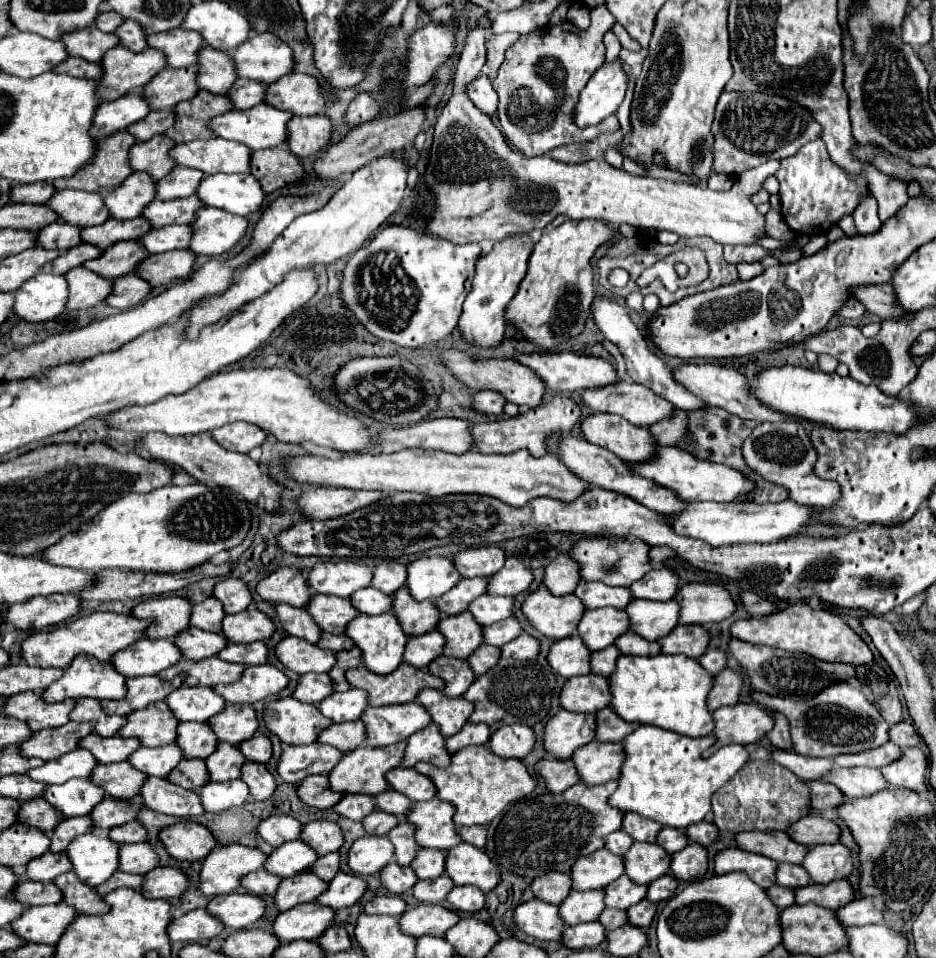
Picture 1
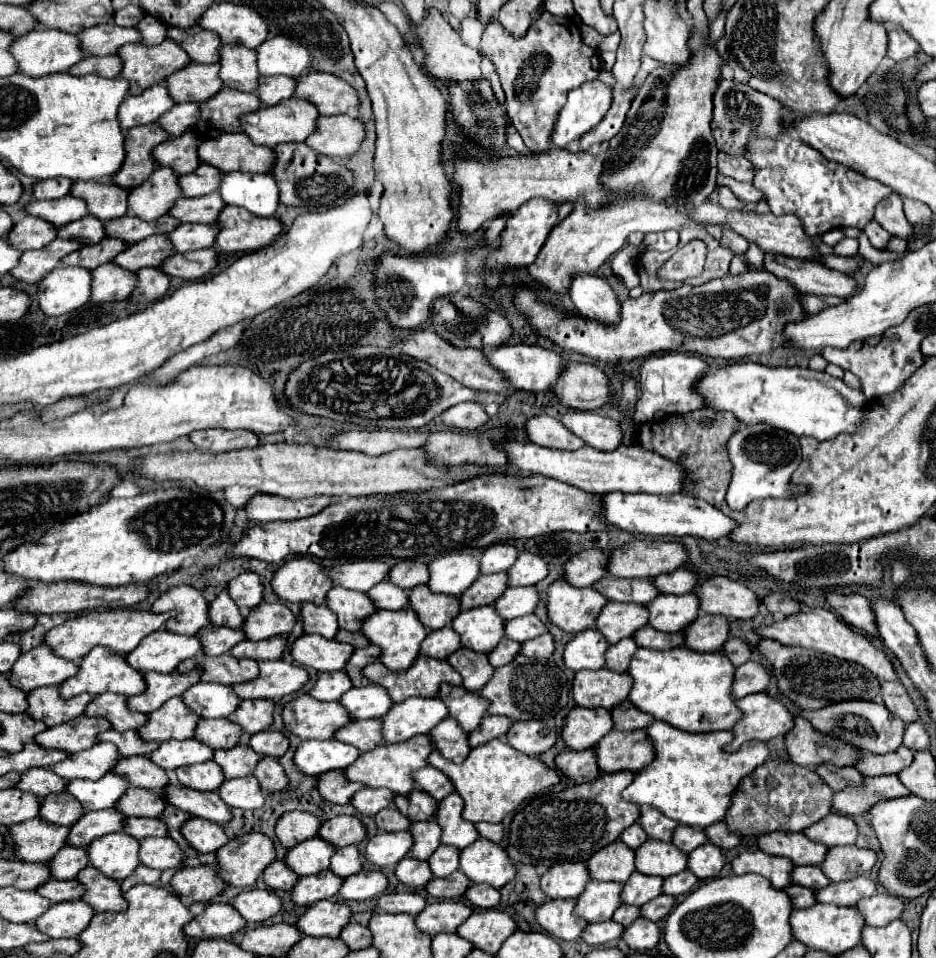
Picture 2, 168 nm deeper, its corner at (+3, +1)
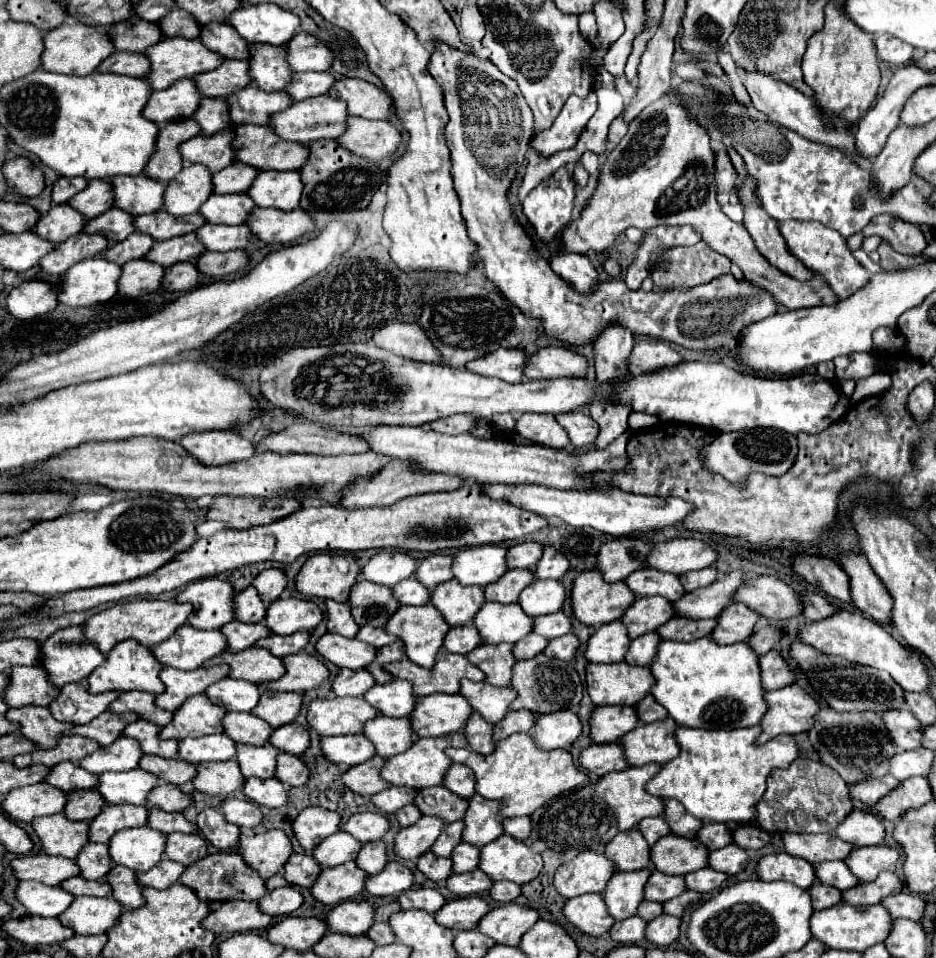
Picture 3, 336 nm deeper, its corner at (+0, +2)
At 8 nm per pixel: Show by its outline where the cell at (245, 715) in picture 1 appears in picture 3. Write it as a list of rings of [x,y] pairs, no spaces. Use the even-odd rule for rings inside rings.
[[[266,691],[262,693],[260,703],[252,709],[252,713],[276,729],[292,723],[298,717],[300,707],[302,707],[302,693]]]

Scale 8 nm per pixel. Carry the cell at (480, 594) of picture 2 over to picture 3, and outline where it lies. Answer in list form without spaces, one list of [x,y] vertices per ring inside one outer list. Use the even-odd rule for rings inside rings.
[[[510,569],[504,579],[490,583],[486,587],[486,599],[498,601],[498,603],[516,603],[520,597],[520,591],[526,589],[534,581],[532,569]]]

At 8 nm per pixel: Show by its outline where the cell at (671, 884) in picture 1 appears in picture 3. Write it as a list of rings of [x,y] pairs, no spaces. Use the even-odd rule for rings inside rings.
[[[706,867],[706,869],[700,869],[700,871],[688,873],[686,875],[686,885],[688,885],[688,889],[700,891],[700,893],[710,893],[714,889],[720,889],[726,879],[728,879],[726,873],[712,871],[710,867]]]

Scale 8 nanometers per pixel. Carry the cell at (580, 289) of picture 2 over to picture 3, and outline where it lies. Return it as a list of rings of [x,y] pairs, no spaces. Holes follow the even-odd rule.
[[[558,245],[550,251],[550,265],[562,279],[570,281],[572,287],[576,287],[576,291],[580,293],[592,291],[592,287],[598,283],[598,273],[594,265],[582,253],[566,251]]]

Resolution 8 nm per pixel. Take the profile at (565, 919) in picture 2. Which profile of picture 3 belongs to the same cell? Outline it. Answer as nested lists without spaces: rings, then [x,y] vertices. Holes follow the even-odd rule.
[[[588,893],[576,899],[568,899],[562,911],[574,927],[592,937],[606,935],[614,925],[614,919],[608,913],[608,907],[600,893]]]

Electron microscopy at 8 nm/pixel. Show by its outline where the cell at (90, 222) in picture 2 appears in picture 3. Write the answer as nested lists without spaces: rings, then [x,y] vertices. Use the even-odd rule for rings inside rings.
[[[112,207],[104,215],[90,219],[86,223],[84,233],[100,233],[104,235],[110,245],[116,241],[124,241],[128,235],[132,235],[134,229],[134,215],[128,215],[126,211],[120,211],[118,207]]]

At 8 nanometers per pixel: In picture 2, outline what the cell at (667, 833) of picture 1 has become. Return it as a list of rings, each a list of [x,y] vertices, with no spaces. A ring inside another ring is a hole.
[[[679,824],[673,830],[673,838],[671,838],[671,844],[675,844],[681,852],[687,852],[687,854],[705,842],[707,842],[707,836],[703,834],[703,830],[683,826],[683,824]]]

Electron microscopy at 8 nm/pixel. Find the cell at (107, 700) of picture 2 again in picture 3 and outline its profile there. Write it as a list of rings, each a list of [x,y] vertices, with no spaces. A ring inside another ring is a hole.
[[[126,691],[120,695],[120,699],[116,699],[116,703],[112,703],[110,711],[116,711],[116,713],[138,713],[142,719],[150,719],[152,723],[164,727],[172,721],[172,711],[166,711],[166,709],[160,709],[156,703],[154,703],[154,695],[152,693],[144,693],[144,691]]]

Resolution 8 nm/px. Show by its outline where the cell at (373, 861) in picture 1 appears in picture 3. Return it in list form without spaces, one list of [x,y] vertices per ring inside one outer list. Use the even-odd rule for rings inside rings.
[[[424,815],[418,823],[398,833],[394,845],[396,855],[400,855],[402,859],[418,859],[434,845],[434,841],[438,839],[444,827],[446,827],[444,819],[434,815]]]

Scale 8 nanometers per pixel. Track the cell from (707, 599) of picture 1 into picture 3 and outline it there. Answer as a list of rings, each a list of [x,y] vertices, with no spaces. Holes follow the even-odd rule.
[[[770,575],[748,579],[736,593],[736,601],[748,603],[768,619],[790,619],[802,613],[802,597],[788,583]]]

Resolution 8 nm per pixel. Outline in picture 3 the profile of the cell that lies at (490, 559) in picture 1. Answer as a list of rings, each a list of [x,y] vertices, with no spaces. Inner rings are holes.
[[[526,541],[526,543],[518,543],[514,547],[508,549],[508,567],[536,567],[536,563],[540,561],[544,551],[544,545],[534,543],[534,541]]]

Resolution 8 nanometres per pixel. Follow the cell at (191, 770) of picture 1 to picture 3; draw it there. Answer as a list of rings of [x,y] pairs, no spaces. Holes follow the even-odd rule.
[[[234,759],[216,761],[216,763],[198,763],[198,775],[192,781],[194,789],[206,795],[228,797],[244,787],[244,775],[240,765]]]

